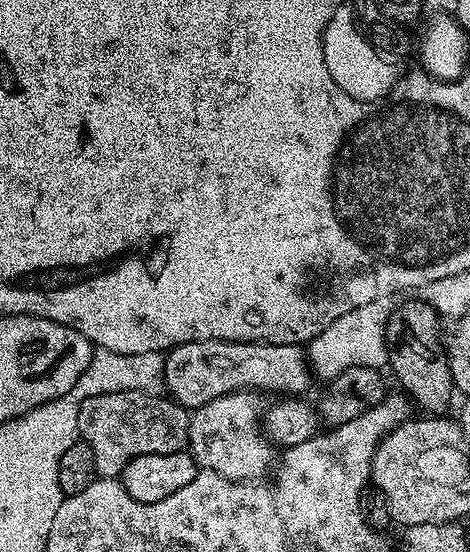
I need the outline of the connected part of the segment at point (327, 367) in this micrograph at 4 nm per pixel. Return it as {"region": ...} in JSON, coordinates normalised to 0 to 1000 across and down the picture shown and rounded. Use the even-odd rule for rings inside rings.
{"region":[[[823,543],[777,547],[743,569],[726,569],[709,591],[691,591],[674,612],[651,625],[651,654],[660,672],[681,681],[689,692],[702,692],[745,665],[785,665],[813,668],[823,659],[823,576],[828,571]]]}

